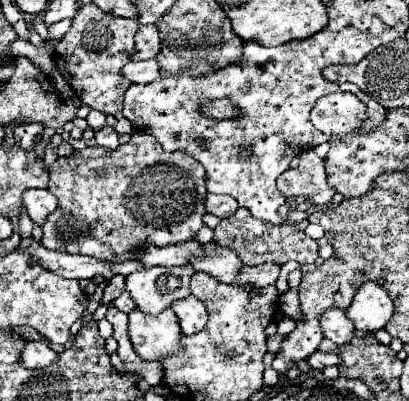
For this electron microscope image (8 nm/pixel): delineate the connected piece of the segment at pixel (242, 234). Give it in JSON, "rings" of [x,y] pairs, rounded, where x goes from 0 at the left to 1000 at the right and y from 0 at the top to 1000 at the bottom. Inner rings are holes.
{"rings":[[[582,519],[572,539],[548,544],[528,569],[523,569],[523,603],[553,618],[567,618],[582,628],[592,653],[601,663],[631,663],[645,653],[670,653],[670,658],[694,658],[704,648],[724,648],[738,663],[763,663],[778,643],[778,613],[773,599],[753,594],[729,564],[704,564],[704,559],[655,559],[645,549],[616,544],[616,534],[601,519]]]}

